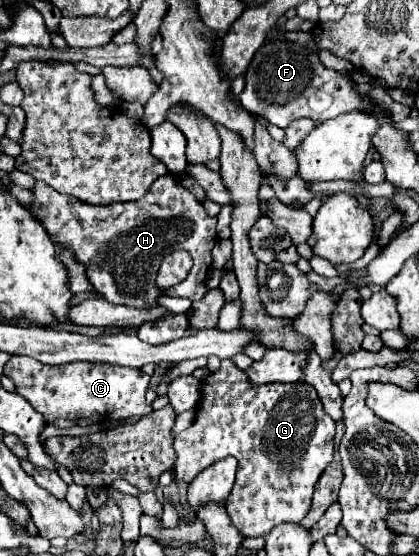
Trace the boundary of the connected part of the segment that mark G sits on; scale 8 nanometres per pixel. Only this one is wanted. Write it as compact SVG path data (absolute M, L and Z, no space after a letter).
M223 359L221 369L203 381L201 403L193 425L175 437L175 479L191 483L195 473L203 471L223 457L233 455L239 461L239 467L235 485L225 503L227 513L243 537L265 537L275 525L283 521L299 523L307 515L311 507L313 487L333 459L333 437L335 421L323 411L317 391L309 383L295 381L257 387L247 381L247 375L239 367L235 367L229 359Z

